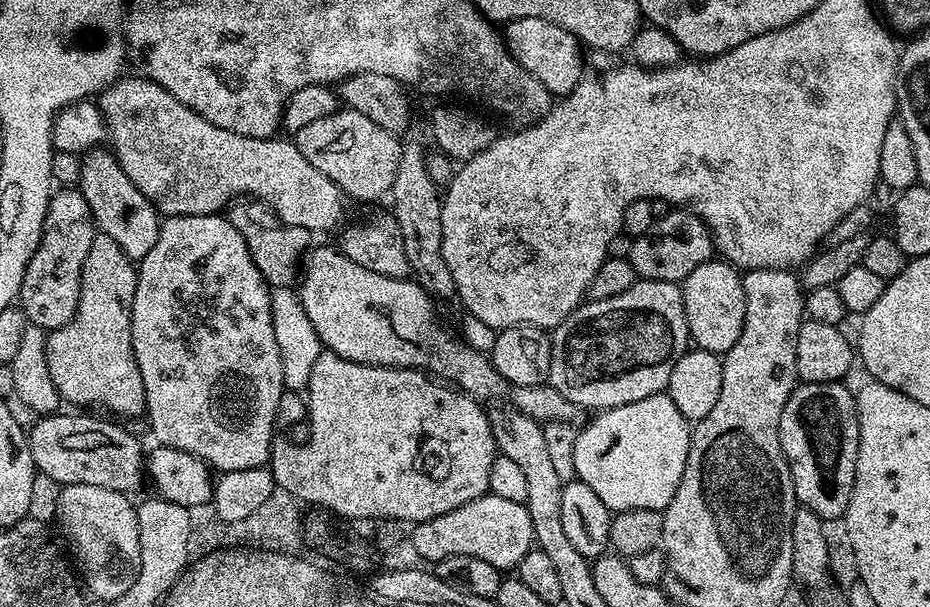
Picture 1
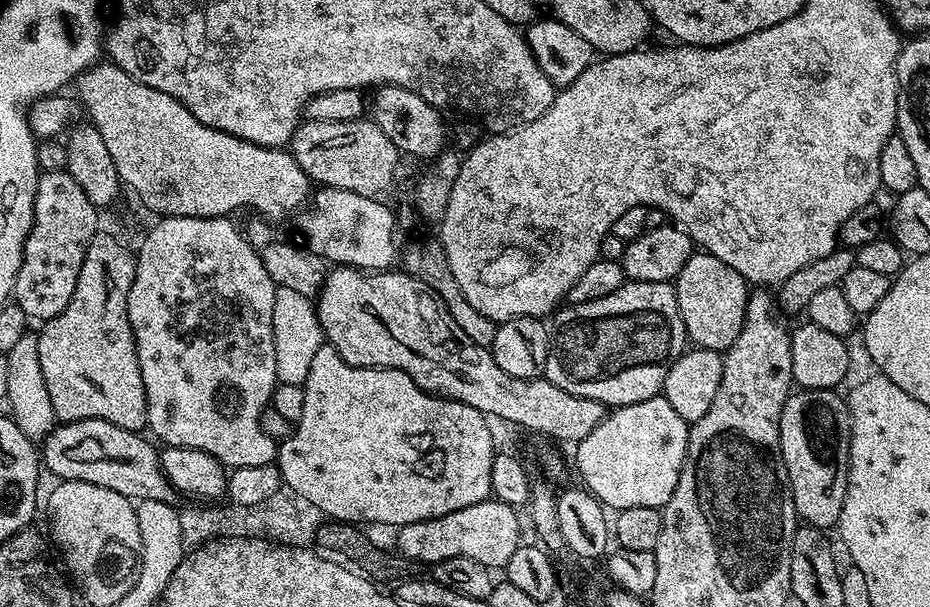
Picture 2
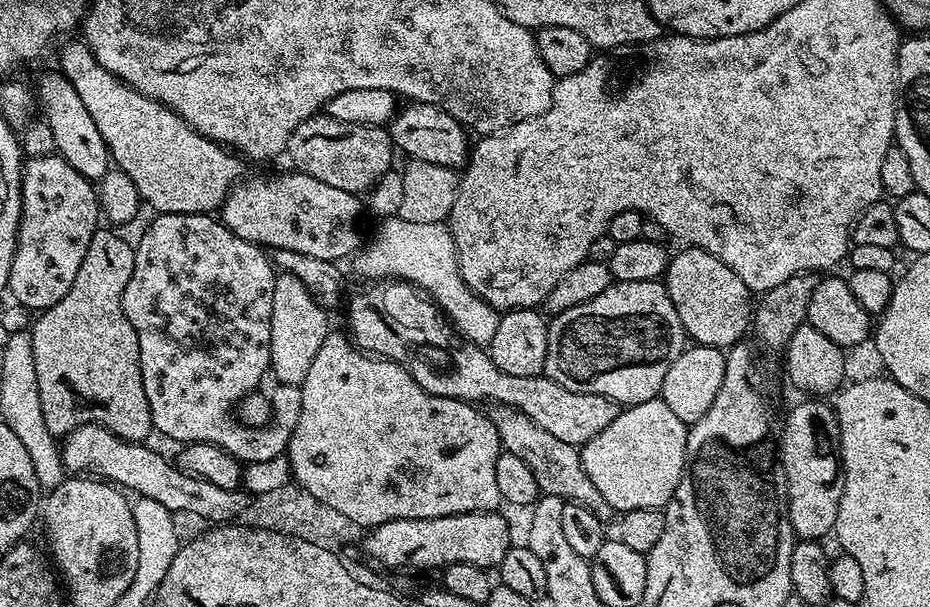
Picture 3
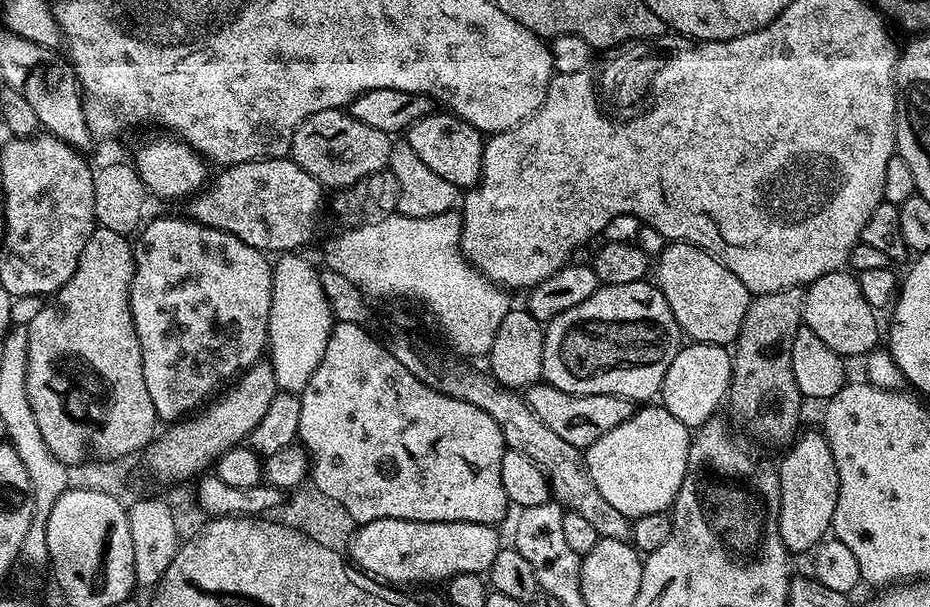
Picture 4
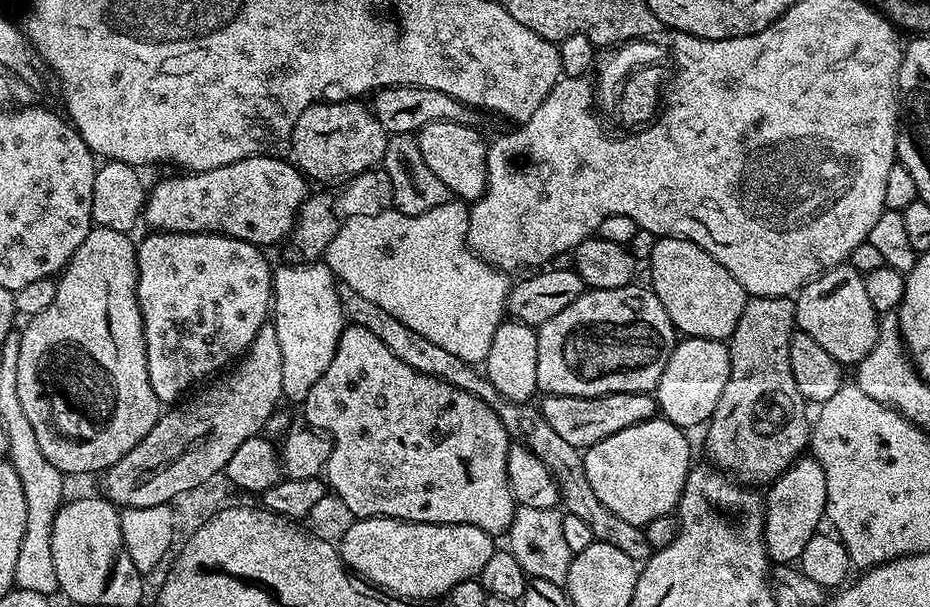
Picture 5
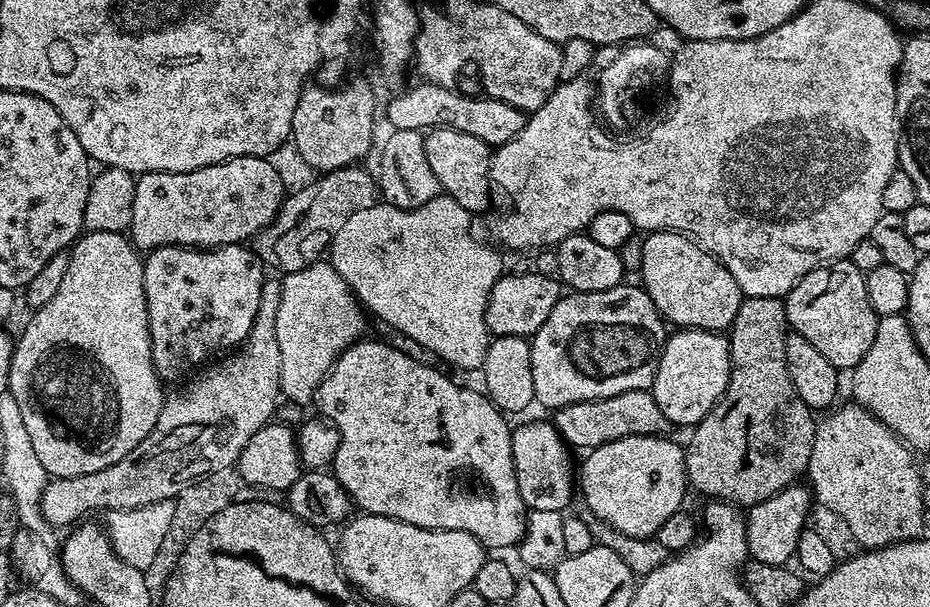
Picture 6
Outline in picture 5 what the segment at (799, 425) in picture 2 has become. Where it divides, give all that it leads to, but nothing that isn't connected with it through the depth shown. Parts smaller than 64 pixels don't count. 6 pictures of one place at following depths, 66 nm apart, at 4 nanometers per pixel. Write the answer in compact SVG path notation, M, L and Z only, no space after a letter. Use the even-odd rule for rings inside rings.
M805 454L778 479L773 480L767 492L764 500L764 545L768 548L768 559L776 566L795 565L802 550L806 550L806 542L810 542L810 538L821 531L820 519L823 521L826 516L826 474L822 474L822 466L818 461Z

